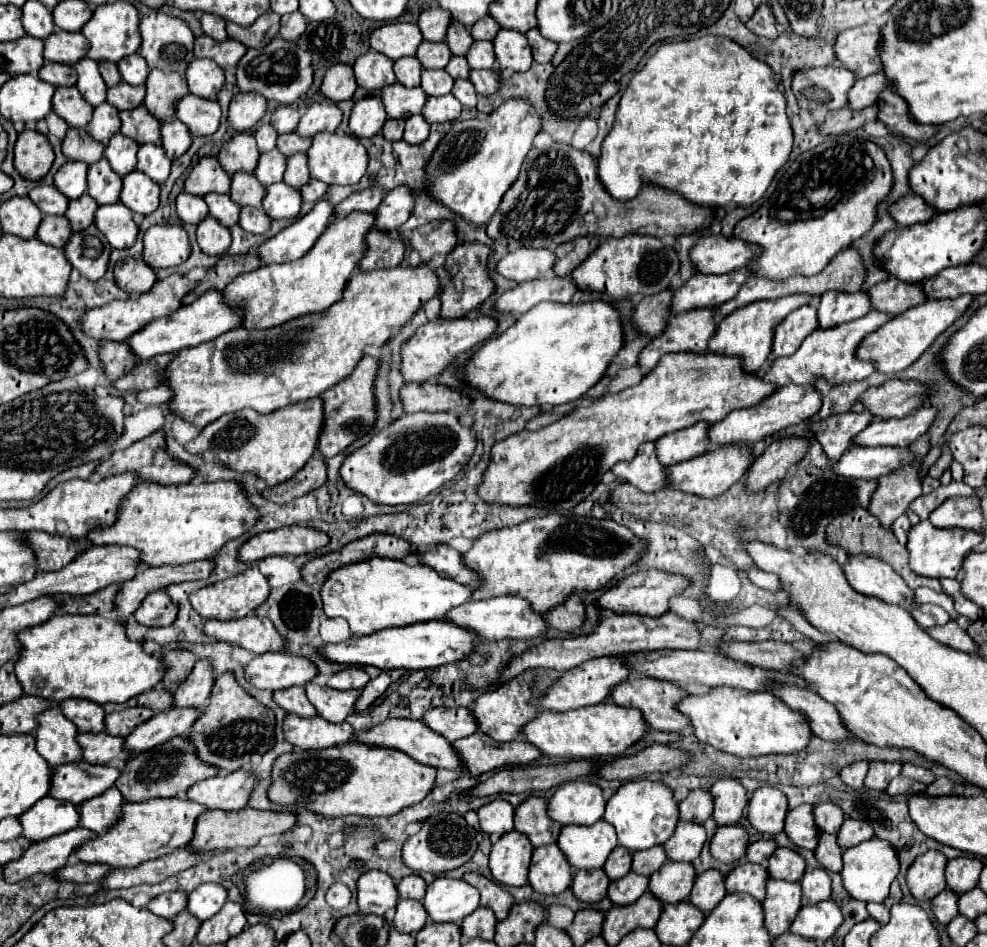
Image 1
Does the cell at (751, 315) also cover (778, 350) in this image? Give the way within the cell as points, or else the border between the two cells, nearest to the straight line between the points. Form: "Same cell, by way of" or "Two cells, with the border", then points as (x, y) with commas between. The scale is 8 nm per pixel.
Two cells, with the border (771, 352), (774, 328), (790, 312), (814, 301)

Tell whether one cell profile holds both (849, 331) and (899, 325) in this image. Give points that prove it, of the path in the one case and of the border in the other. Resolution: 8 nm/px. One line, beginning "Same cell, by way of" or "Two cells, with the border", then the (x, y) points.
Two cells, with the border (876, 372), (874, 363), (859, 361), (855, 357), (855, 351), (859, 343), (868, 334), (878, 330), (880, 326), (889, 322), (893, 317)

